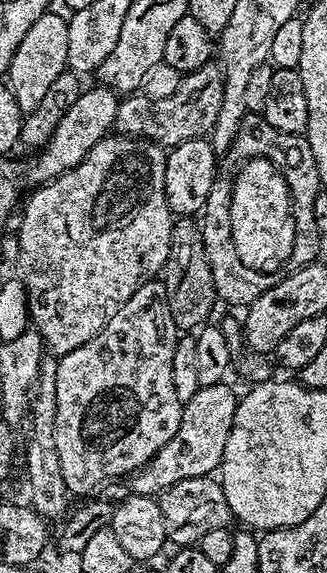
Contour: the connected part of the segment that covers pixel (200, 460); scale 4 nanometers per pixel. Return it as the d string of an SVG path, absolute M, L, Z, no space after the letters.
M223 382L198 388L196 394L192 394L192 398L188 398L188 402L182 406L180 426L174 437L144 467L138 469L137 472L131 472L129 476L125 477L124 482L107 483L104 488L105 495L114 502L121 502L129 495L157 498L164 490L176 486L176 482L184 482L184 478L200 478L201 476L217 473L222 467L224 446L228 442L228 434L232 434L232 422L236 418L236 410L240 399L239 393L234 393L228 385L229 383Z

